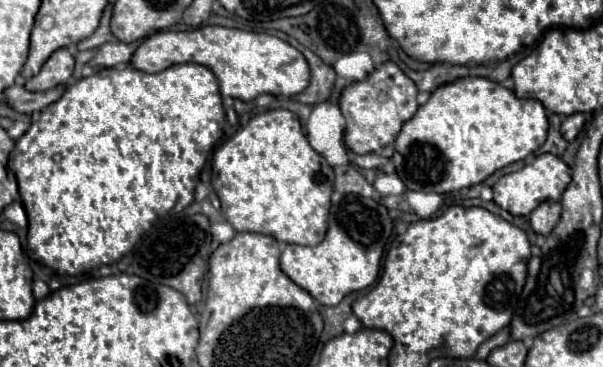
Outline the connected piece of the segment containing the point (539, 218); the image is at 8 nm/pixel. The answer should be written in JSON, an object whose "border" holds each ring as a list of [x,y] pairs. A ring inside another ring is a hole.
{"border":[[[543,201],[533,213],[531,213],[531,227],[535,233],[549,235],[551,229],[557,225],[561,217],[561,203],[557,201]]]}

